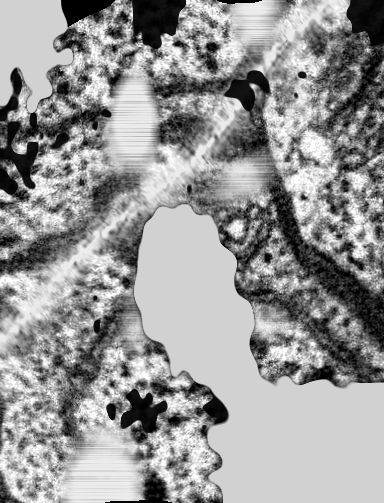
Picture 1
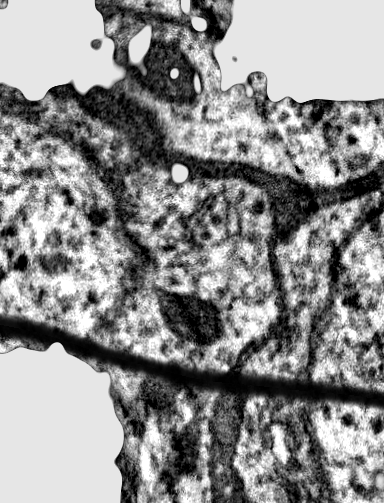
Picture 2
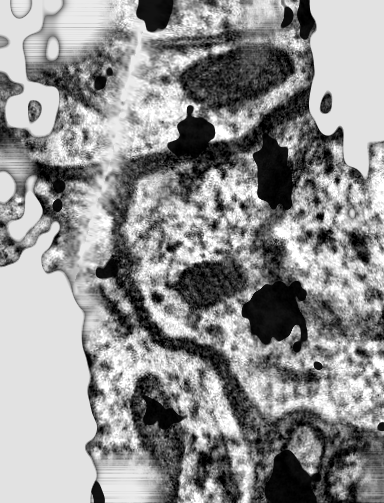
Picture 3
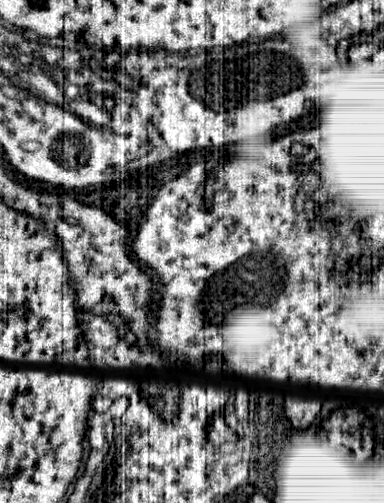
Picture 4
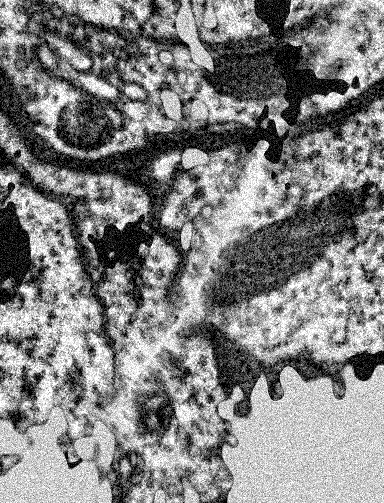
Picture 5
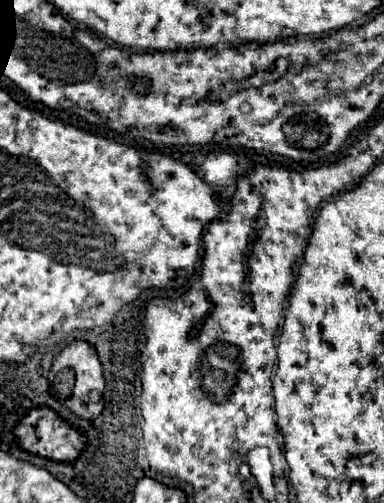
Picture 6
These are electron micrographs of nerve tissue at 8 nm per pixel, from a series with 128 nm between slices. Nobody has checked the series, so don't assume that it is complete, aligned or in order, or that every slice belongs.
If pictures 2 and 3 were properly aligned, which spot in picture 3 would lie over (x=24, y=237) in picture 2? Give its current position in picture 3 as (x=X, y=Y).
(x=339, y=223)

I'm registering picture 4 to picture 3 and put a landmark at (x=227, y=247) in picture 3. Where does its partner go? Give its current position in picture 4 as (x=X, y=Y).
(x=231, y=256)

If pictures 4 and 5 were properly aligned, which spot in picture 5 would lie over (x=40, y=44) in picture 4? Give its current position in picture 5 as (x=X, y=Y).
(x=54, y=19)

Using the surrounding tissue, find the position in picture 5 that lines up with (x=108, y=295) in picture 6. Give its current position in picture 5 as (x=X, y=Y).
(x=250, y=310)

